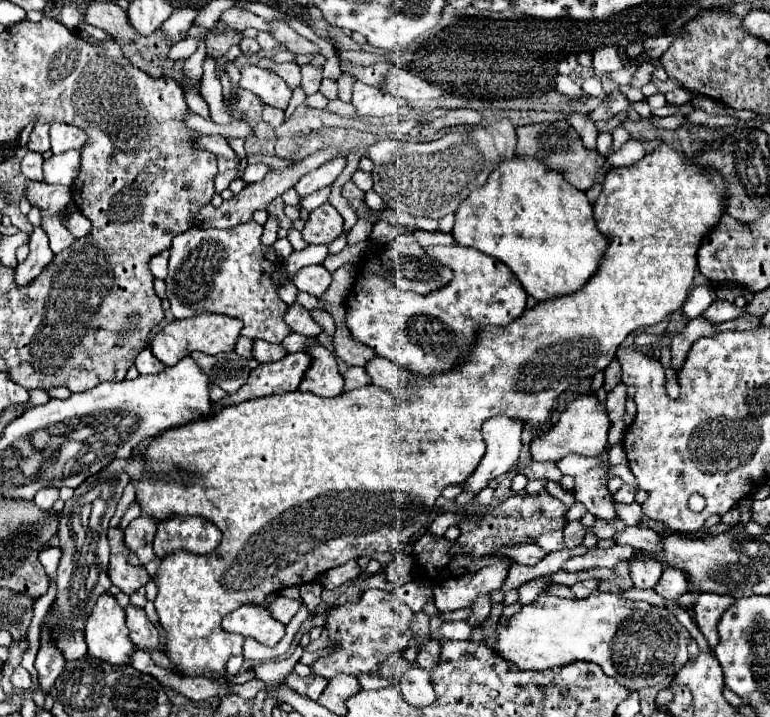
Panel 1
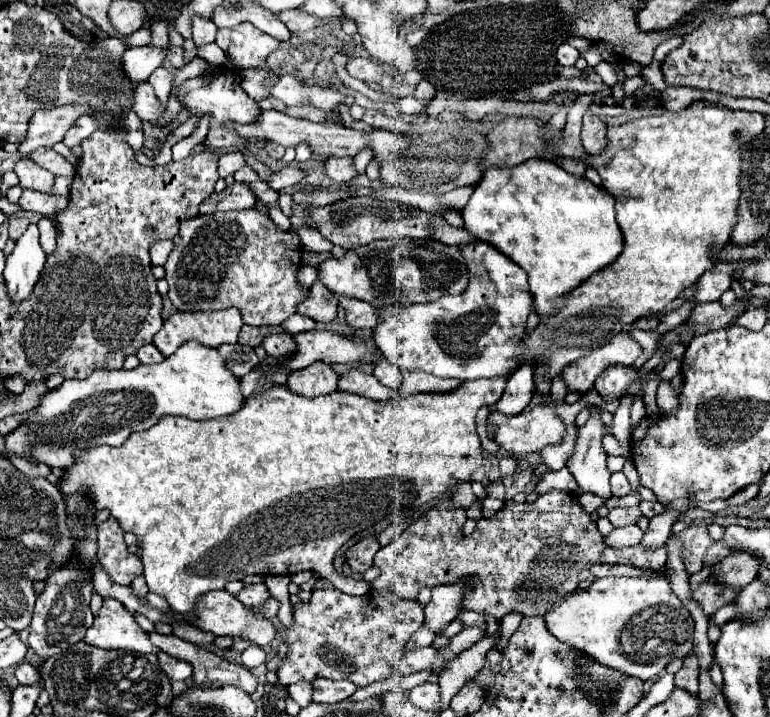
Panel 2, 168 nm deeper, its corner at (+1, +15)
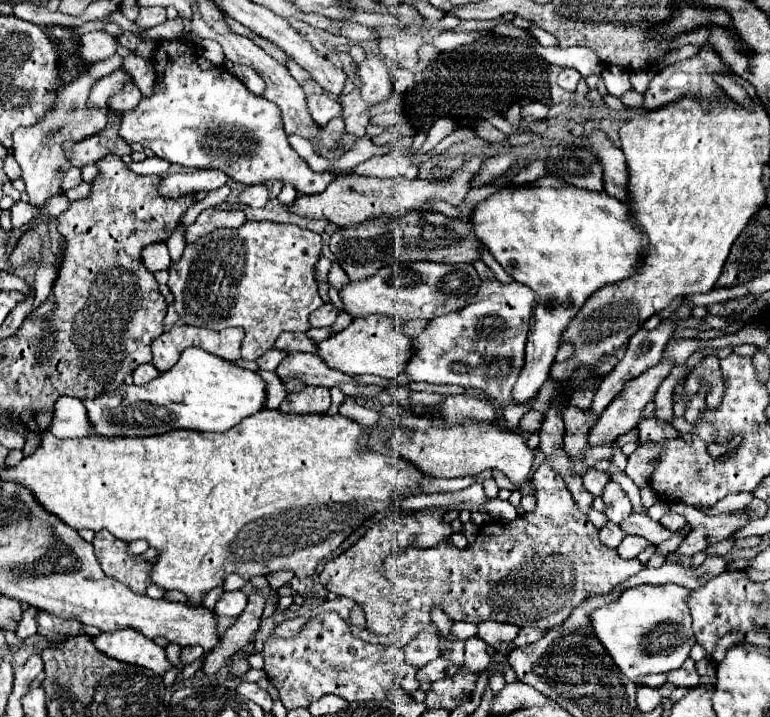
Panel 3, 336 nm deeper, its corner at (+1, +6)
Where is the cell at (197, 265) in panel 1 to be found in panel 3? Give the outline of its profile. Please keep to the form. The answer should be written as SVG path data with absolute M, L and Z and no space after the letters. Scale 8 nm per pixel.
M245 221L241 227L215 229L209 235L187 243L181 259L169 267L167 287L175 297L175 311L187 325L207 327L213 331L221 331L225 327L243 327L245 337L241 346L241 357L257 359L273 347L275 339L281 333L303 333L309 329L309 313L323 305L313 275L313 267L319 261L319 255L319 233L275 221Z

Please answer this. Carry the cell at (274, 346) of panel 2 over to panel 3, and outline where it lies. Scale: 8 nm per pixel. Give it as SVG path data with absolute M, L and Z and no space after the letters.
M293 351L289 353L277 367L275 371L281 379L297 379L305 385L323 385L323 387L339 387L345 395L375 395L383 387L375 385L357 385L353 377L327 367L317 355L313 353L303 353L303 351Z

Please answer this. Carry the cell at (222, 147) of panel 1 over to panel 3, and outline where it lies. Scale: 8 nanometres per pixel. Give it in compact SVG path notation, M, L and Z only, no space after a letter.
M117 111L107 113L107 127L91 137L85 137L81 141L65 141L65 157L71 165L83 167L87 163L95 163L107 153L115 153L119 157L131 155L129 143L117 133L121 127L121 117Z

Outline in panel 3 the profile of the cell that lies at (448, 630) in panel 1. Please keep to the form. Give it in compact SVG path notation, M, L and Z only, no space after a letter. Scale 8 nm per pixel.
M485 621L477 625L477 637L481 637L487 645L495 645L499 641L513 641L519 633L517 625L505 625L497 621Z

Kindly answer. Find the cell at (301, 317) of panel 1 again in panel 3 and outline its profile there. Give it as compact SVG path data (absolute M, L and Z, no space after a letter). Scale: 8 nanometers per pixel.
M329 301L329 303L323 303L317 311L311 313L309 325L311 325L311 327L331 327L331 325L335 323L335 317L337 317L337 309L335 309L335 305Z

